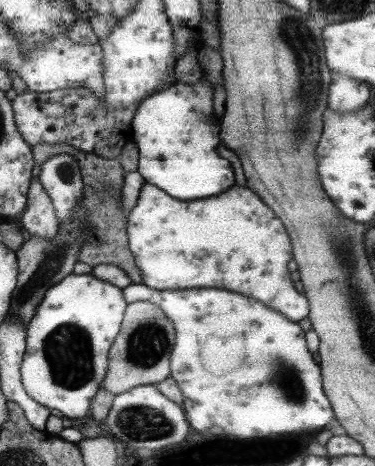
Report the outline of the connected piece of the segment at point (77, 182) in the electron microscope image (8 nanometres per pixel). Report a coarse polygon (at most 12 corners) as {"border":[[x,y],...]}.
{"border":[[59,153],[38,179],[58,221],[71,221],[86,187],[79,161]]}

